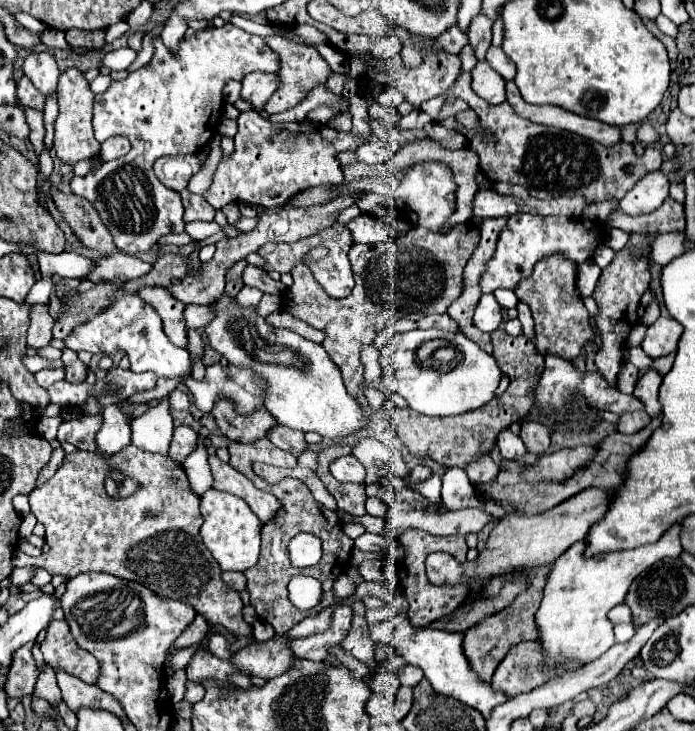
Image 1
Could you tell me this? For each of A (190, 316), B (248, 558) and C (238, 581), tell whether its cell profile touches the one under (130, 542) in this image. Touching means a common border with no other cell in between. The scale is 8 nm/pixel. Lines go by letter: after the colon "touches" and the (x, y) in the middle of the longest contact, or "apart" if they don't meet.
A: apart
B: touches (202, 538)
C: touches (227, 583)

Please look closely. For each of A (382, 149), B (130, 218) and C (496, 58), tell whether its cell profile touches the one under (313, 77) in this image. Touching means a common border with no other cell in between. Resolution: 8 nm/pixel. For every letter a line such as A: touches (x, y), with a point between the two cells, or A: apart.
A: apart
B: touches (274, 53)
C: apart

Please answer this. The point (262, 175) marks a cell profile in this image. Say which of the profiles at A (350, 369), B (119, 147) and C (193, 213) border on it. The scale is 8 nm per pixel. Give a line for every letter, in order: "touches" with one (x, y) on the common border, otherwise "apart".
A: apart
B: apart
C: touches (209, 203)

